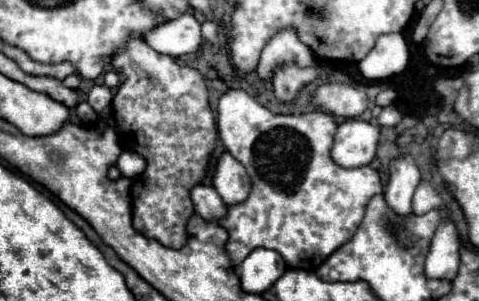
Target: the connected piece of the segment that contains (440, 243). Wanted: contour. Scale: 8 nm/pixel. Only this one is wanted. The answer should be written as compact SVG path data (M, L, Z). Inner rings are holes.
M446 217L440 221L426 255L424 273L428 279L448 279L454 281L460 269L460 235L456 223Z

